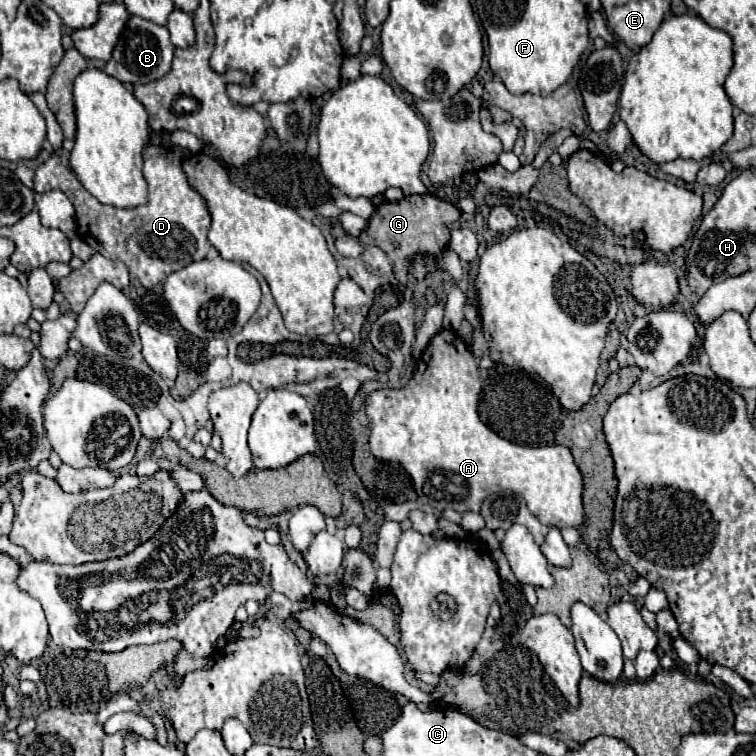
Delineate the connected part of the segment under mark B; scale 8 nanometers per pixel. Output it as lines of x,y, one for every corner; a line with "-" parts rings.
132,16
130,22
126,24
110,62
106,64
106,74
114,76
122,84
136,86
136,84
150,84
160,78
164,78
174,60
174,44
170,42
170,32
166,26
158,26
154,22
148,22
144,18

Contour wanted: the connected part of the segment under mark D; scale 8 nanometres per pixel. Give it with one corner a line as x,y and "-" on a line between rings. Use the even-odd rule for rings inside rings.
146,146
142,172
150,188
150,204
134,210
118,210
114,206
100,204
92,194
86,192
76,174
66,168
56,154
52,154
52,158
36,170
34,190
64,192
76,208
80,238
94,246
102,256
126,262
130,274
136,276
144,288
154,288
172,272
188,266
190,262
202,260
208,254
210,242
206,236
210,228
210,212
206,200
190,186
182,170
182,162
168,148
-
182,228
188,234
182,234
-
156,252
160,252
160,256

